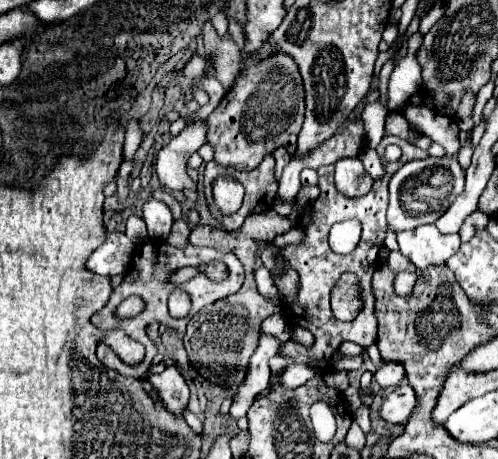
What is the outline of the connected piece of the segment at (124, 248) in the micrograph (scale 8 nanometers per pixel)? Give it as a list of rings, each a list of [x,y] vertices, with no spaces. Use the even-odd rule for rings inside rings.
[[[112,232],[108,234],[106,242],[86,260],[86,268],[100,276],[122,274],[130,266],[134,248],[136,244],[126,234]]]

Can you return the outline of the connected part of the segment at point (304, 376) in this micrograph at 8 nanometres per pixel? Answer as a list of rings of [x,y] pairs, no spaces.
[[[290,364],[284,372],[284,376],[280,378],[280,384],[284,388],[298,388],[298,386],[306,384],[312,376],[314,376],[312,368],[304,366],[304,364]]]

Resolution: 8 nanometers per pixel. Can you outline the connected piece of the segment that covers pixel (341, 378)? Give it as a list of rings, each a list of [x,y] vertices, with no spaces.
[[[328,372],[324,376],[324,382],[328,386],[334,386],[334,388],[340,388],[340,392],[344,392],[348,388],[348,376],[346,372]]]

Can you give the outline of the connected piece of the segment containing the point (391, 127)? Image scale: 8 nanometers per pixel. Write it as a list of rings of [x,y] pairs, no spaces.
[[[388,114],[386,132],[388,134],[394,134],[398,138],[404,138],[404,140],[416,140],[416,138],[420,138],[418,134],[408,132],[408,122],[402,116],[398,116],[398,114]]]

